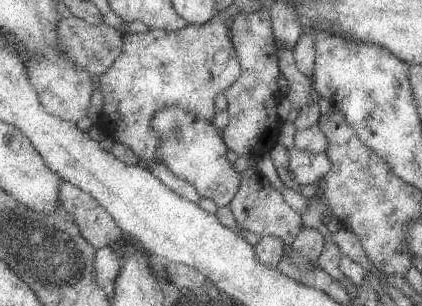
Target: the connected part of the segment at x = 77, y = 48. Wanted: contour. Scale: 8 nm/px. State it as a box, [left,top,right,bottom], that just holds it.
[57,17,122,76]

